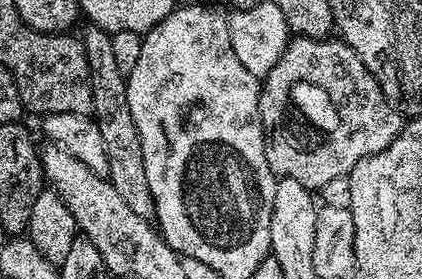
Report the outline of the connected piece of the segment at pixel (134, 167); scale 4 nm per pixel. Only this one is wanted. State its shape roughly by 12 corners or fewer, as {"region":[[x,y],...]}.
{"region":[[112,35],[80,39],[108,179],[134,213],[154,216],[140,134]]}

